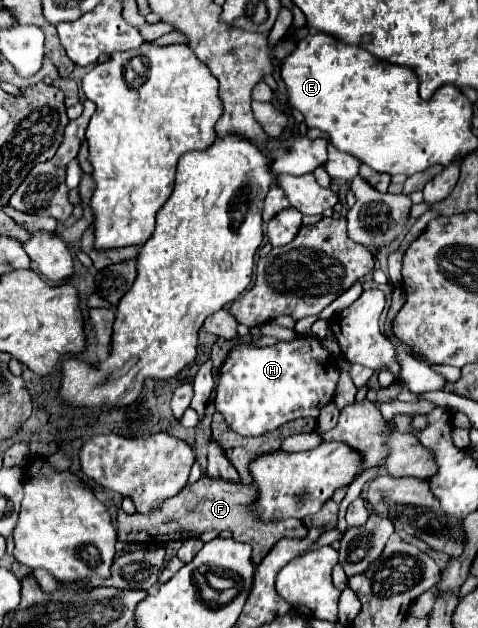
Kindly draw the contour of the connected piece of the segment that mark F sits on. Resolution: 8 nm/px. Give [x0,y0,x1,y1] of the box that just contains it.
[117,476,307,564]

